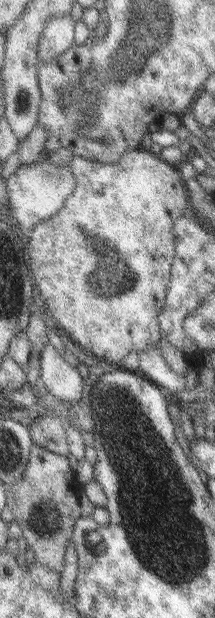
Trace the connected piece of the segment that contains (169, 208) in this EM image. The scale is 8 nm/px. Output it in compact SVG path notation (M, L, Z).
M142 148L123 152L115 163L101 163L72 156L67 164L75 179L75 187L72 189L72 193L65 198L58 212L52 217L36 223L33 229L25 234L27 269L30 272L35 295L41 301L41 311L47 311L47 318L54 322L56 331L60 333L66 343L75 350L80 349L89 355L101 357L103 361L113 361L120 366L121 360L128 353L146 350L161 340L157 316L163 310L165 292L167 292L167 284L169 284L169 271L174 258L172 225L178 217L188 211L189 199L186 190L183 189L184 182L180 172Z

